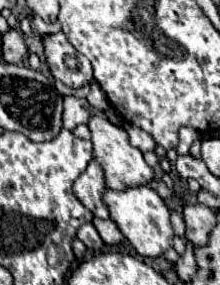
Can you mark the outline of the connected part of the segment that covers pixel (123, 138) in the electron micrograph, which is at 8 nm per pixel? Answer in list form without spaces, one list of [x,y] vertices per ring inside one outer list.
[[[90,117],[88,127],[92,131],[92,143],[94,143],[94,159],[100,163],[100,167],[104,169],[104,177],[106,177],[106,187],[114,189],[114,191],[124,191],[130,187],[140,187],[140,185],[148,185],[154,179],[154,171],[152,167],[148,167],[148,163],[142,157],[142,151],[130,145],[128,133],[110,123],[106,117]]]

